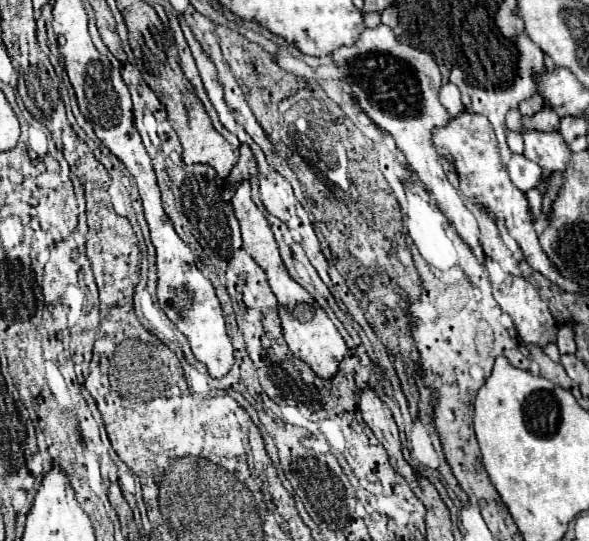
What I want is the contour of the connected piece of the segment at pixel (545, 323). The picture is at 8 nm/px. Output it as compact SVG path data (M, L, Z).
M507 276L501 284L493 284L493 298L501 306L501 310L511 316L523 342L535 344L539 348L547 346L549 342L555 342L557 322L553 320L553 316L547 308L547 302L543 302L539 296L539 290L533 288L529 282L525 282L521 276Z

